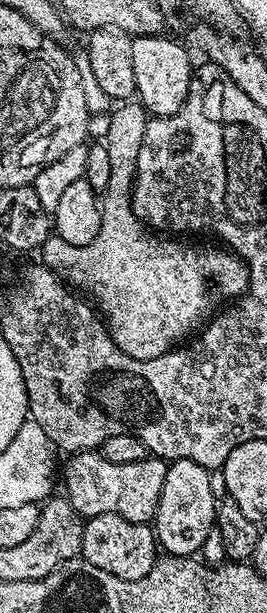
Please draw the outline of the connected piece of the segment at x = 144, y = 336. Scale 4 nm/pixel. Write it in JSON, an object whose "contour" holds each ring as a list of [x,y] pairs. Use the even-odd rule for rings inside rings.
{"contour":[[[126,101],[116,108],[118,109],[111,115],[110,122],[106,125],[106,137],[104,137],[112,175],[108,175],[108,187],[100,193],[102,222],[98,234],[87,245],[73,245],[60,236],[51,235],[40,246],[40,254],[42,253],[40,261],[50,272],[61,277],[67,286],[75,290],[83,289],[87,293],[85,296],[93,302],[97,312],[104,318],[111,339],[120,351],[124,351],[124,355],[147,361],[156,359],[170,352],[179,343],[185,342],[194,333],[196,322],[204,313],[209,313],[215,302],[242,289],[246,274],[240,273],[242,265],[233,257],[214,253],[213,250],[192,250],[172,245],[172,236],[159,235],[142,224],[142,220],[134,213],[134,205],[132,200],[130,201],[130,188],[134,183],[136,185],[140,143],[148,136],[146,129],[148,114],[138,101]]]}

